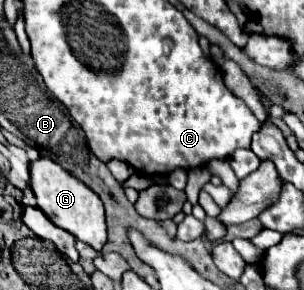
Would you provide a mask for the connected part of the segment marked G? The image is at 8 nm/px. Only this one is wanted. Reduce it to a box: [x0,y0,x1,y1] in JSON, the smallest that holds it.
[31,157,107,251]

